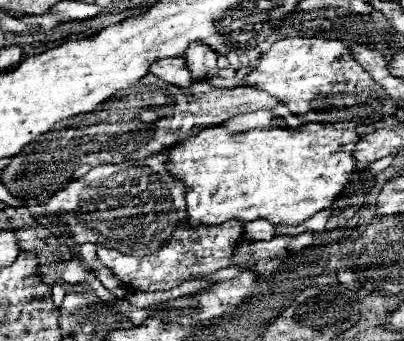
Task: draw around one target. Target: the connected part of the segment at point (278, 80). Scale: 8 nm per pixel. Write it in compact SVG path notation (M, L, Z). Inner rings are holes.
M294 37L276 41L266 53L260 55L258 65L242 81L242 85L270 93L274 99L284 103L292 115L298 117L304 117L310 111L362 105L358 99L352 99L356 95L380 95L380 99L384 99L386 95L386 91L352 59L348 47L342 41L330 41L322 37Z

